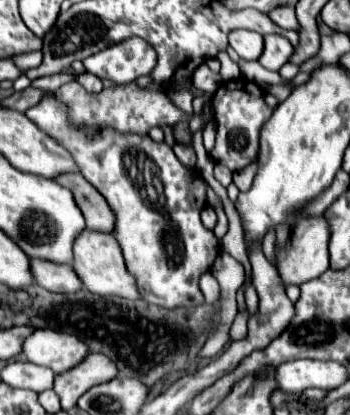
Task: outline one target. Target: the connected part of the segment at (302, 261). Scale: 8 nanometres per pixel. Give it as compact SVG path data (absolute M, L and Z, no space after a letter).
M307 216L301 218L293 230L291 230L291 240L287 242L287 246L277 252L277 270L281 272L281 278L285 280L285 286L289 284L303 284L305 280L313 280L317 276L321 276L321 272L325 272L329 268L329 222L325 220L325 216Z

